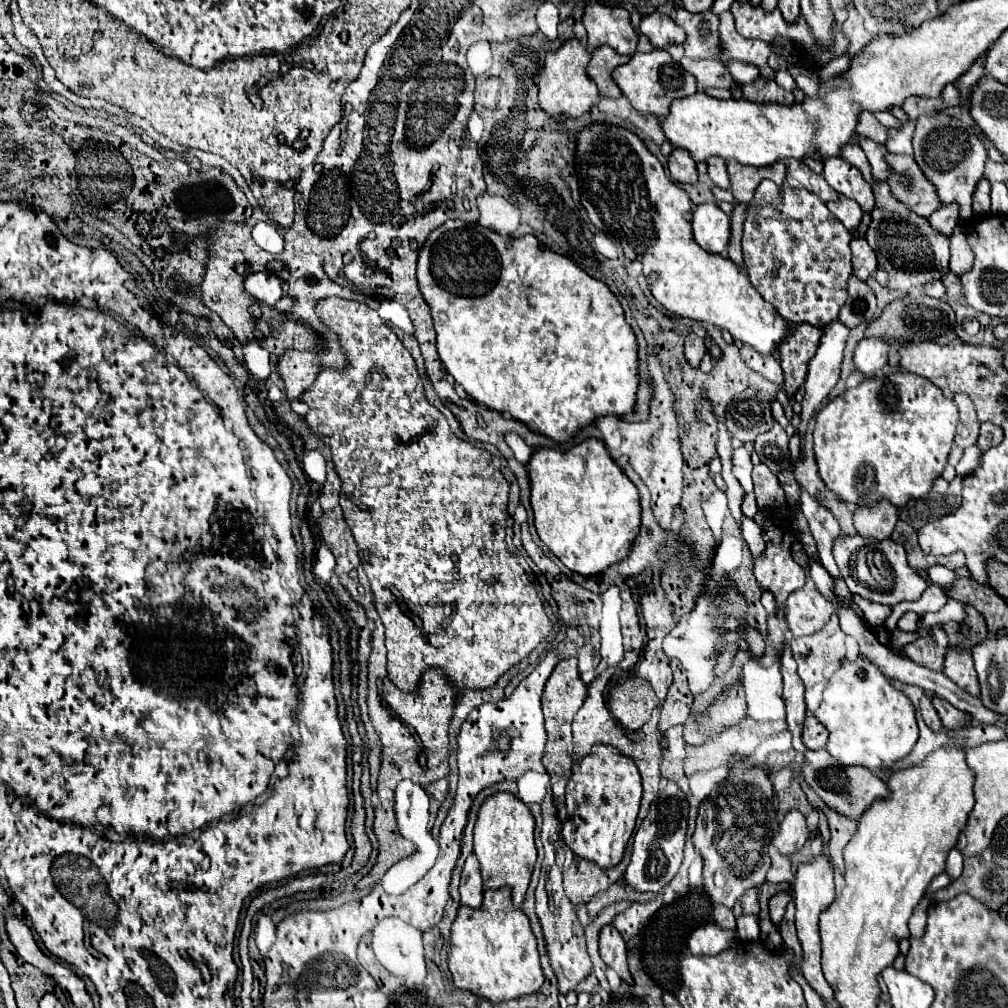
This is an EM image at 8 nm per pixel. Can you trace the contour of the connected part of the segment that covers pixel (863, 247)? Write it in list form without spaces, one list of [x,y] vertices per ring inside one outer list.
[[[855,237],[851,241],[851,251],[853,251],[853,275],[867,281],[867,277],[877,271],[877,259],[873,249],[863,237]]]

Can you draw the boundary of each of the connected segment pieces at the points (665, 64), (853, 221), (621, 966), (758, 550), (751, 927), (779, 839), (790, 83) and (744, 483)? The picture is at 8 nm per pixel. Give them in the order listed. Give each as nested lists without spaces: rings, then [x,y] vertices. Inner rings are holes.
[[[651,51],[651,53],[635,53],[625,65],[615,67],[613,81],[619,85],[621,93],[629,99],[629,103],[641,111],[655,117],[665,117],[673,99],[689,97],[695,89],[695,79],[683,71],[679,63],[671,59],[667,51]]]
[[[841,195],[837,201],[827,203],[827,209],[845,225],[845,229],[847,229],[849,233],[855,233],[855,231],[859,229],[863,211],[861,211],[859,203],[855,203],[853,199],[847,199],[847,197]]]
[[[607,925],[601,929],[599,953],[601,953],[601,959],[605,961],[605,965],[611,967],[613,971],[617,971],[617,975],[625,983],[631,985],[631,973],[627,969],[627,945],[625,945],[623,937],[619,935],[619,931],[615,931],[615,927]]]
[[[743,517],[741,533],[743,533],[743,539],[747,541],[747,545],[749,545],[751,553],[753,553],[753,559],[761,559],[765,555],[765,541],[763,541],[761,527],[757,523],[753,523],[751,519]]]
[[[741,915],[737,919],[737,935],[743,941],[757,941],[759,939],[759,917],[757,915]]]
[[[789,811],[779,823],[779,833],[773,839],[773,845],[779,849],[781,855],[789,857],[807,843],[809,835],[811,833],[805,825],[805,817],[799,811]]]
[[[779,70],[775,73],[776,83],[786,91],[792,92],[797,86],[790,73]]]
[[[745,447],[735,449],[735,453],[733,453],[733,473],[739,479],[739,483],[741,483],[741,487],[743,487],[745,493],[751,493],[753,491],[751,469],[753,469],[753,463],[751,463],[749,451]]]

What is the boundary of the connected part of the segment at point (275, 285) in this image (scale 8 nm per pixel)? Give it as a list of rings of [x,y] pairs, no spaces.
[[[267,271],[265,273],[251,273],[243,281],[243,289],[247,295],[251,295],[253,299],[257,299],[269,307],[273,307],[283,295],[279,277],[273,273],[267,273]]]

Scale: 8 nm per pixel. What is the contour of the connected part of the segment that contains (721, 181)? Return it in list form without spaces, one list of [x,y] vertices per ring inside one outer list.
[[[709,157],[707,159],[707,173],[711,177],[711,181],[721,187],[721,189],[729,189],[729,177],[727,177],[727,163],[721,157]]]

